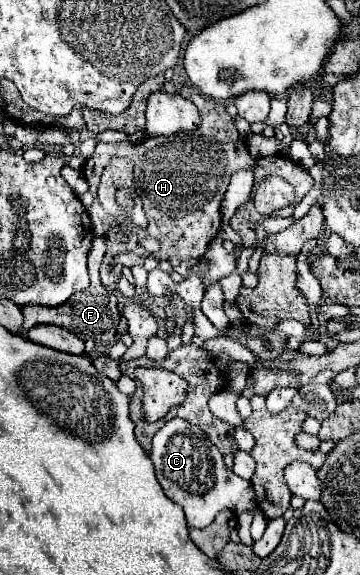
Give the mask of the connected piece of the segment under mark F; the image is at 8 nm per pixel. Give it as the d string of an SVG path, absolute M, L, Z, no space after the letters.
M94 236L92 247L88 254L88 273L90 273L90 287L88 289L74 293L66 303L62 303L58 307L24 305L22 307L22 313L24 313L24 331L32 329L34 325L50 323L50 325L58 325L58 327L64 327L64 329L72 331L82 341L92 339L96 343L112 345L116 341L116 329L118 329L118 323L120 323L120 311L118 311L118 295L116 295L116 291L106 289L102 285L102 281L100 281L99 269L106 250L107 247L103 238Z

